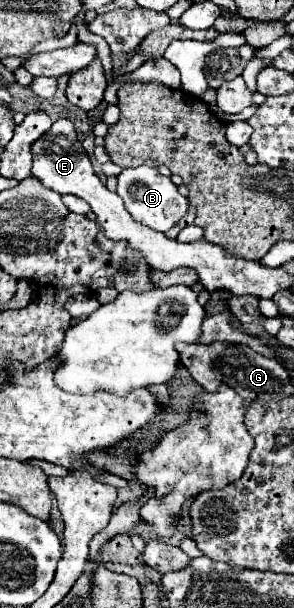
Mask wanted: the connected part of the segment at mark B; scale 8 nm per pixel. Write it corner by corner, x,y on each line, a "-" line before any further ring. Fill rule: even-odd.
148,165
124,169
118,175
118,195
124,199
126,211
138,223
142,223
154,231
162,231
162,233
172,229
188,211
188,199
178,193
176,185
168,177
160,175
154,167
148,167

